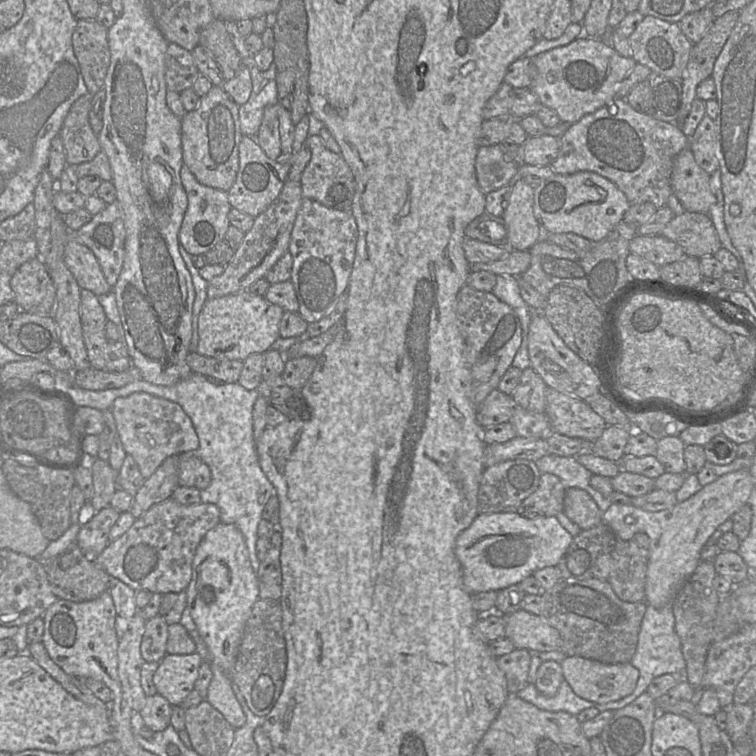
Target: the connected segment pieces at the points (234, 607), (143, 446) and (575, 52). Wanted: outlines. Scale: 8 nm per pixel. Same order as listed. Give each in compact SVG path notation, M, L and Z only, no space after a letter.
M218 523L199 543L192 562L192 577L186 588L187 608L208 649L212 671L206 700L234 727L246 722L246 716L233 688L233 674L245 624L259 599L258 578L254 572L245 539L234 524Z
M135 392L116 398L111 411L123 448L126 454L133 457L145 479L148 479L168 457L196 452L199 447L199 439L191 419L175 402L145 392Z
M578 38L568 45L536 55L532 62L535 78L529 89L565 124L578 122L583 116L610 104L618 85L637 64L632 57L619 55L600 38Z

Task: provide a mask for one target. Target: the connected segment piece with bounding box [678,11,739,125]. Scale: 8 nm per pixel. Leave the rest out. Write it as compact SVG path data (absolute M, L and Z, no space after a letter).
M729 11L714 19L703 38L693 44L682 78L682 101L678 125L682 125L696 98L696 89L705 79L712 76L717 57L731 34L739 11Z

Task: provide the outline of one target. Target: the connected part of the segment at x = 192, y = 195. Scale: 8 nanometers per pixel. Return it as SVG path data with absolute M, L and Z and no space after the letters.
M185 164L181 167L180 177L187 193L188 204L179 231L179 241L189 254L204 255L224 240L230 225L228 214L232 206L228 200L228 192L201 184Z

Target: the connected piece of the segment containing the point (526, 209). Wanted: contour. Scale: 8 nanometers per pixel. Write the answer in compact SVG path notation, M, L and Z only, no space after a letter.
M522 178L511 182L511 194L502 217L508 227L509 245L512 250L524 251L542 239L534 216L535 187Z

